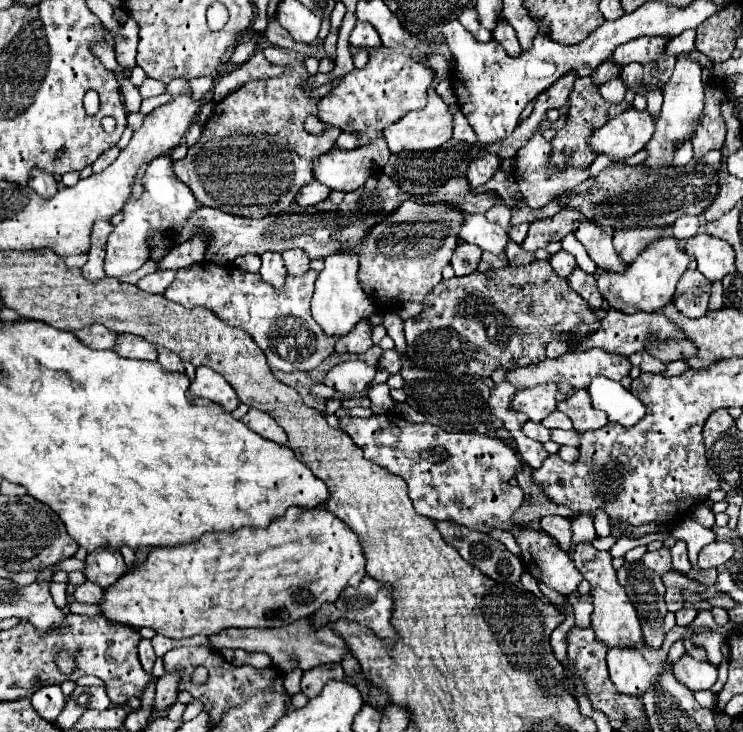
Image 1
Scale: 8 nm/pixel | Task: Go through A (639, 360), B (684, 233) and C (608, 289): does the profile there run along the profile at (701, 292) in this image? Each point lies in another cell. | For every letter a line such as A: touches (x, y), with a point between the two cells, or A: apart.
A: apart
B: apart
C: touches (676, 285)

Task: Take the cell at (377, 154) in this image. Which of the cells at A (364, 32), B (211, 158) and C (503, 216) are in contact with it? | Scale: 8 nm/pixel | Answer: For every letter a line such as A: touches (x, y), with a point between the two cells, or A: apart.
A: apart
B: touches (319, 157)
C: apart

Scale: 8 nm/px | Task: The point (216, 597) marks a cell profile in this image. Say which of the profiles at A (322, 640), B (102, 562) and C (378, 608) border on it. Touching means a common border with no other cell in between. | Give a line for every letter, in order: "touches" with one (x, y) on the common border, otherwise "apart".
A: touches (260, 628)
B: touches (117, 581)
C: touches (338, 596)

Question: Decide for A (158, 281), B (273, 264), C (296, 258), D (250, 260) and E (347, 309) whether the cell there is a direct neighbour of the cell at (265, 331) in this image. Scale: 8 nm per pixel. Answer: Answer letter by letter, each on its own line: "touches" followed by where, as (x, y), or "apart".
A: touches (171, 283)
B: touches (270, 284)
C: touches (299, 275)
D: touches (244, 269)
E: touches (311, 313)

